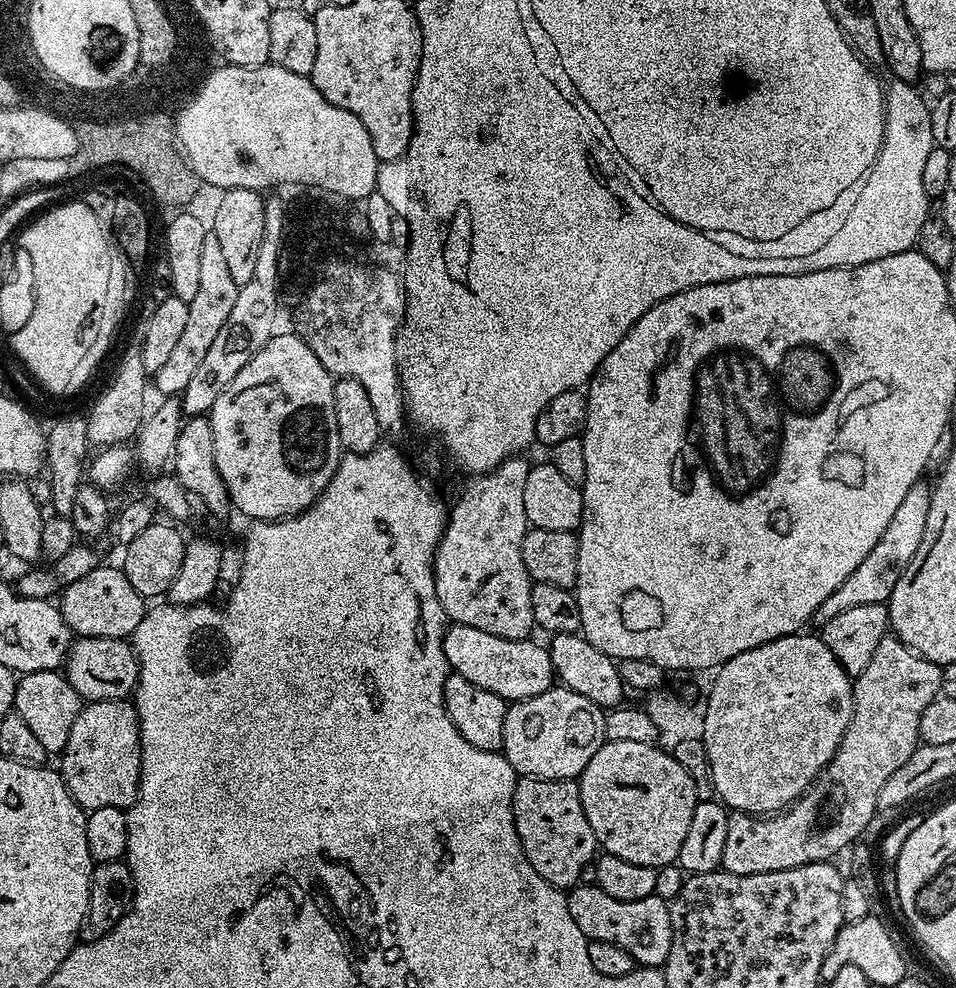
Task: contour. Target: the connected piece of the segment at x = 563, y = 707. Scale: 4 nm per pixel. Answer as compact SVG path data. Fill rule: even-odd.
M554 686L534 698L526 698L509 703L504 727L504 746L502 755L510 762L517 777L533 776L543 780L576 780L586 770L586 762L598 754L604 739L605 709L599 708L590 698L574 694L574 690Z

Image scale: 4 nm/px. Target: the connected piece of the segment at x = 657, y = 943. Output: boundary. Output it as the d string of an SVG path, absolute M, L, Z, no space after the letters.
M579 883L567 893L567 898L570 918L574 918L578 930L582 930L588 940L614 942L614 946L622 946L637 965L645 968L660 968L668 961L672 941L669 901L653 894L638 902L622 902L610 898L610 894L596 884Z

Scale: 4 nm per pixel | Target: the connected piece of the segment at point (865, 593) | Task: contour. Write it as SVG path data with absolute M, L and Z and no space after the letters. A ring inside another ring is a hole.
M918 482L910 486L906 498L902 498L902 503L898 506L898 511L890 518L890 526L886 526L882 538L878 538L878 546L874 546L870 554L866 554L858 570L854 570L854 574L850 574L850 578L842 582L839 590L830 594L830 598L826 598L822 606L818 606L811 618L813 625L823 626L830 622L830 618L842 614L842 610L850 610L853 606L887 604L894 594L894 586L898 586L898 578L902 578L906 566L910 566L910 558L914 558L914 554L918 554L918 546L922 546L922 534L926 534L926 514L930 514L931 497L932 489L928 484Z

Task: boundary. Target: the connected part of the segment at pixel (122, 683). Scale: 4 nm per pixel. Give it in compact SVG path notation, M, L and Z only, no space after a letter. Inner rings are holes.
M81 636L73 639L68 649L68 659L62 665L70 686L78 690L81 701L127 700L136 691L140 677L140 664L136 661L136 651L124 638L106 638L105 636Z

